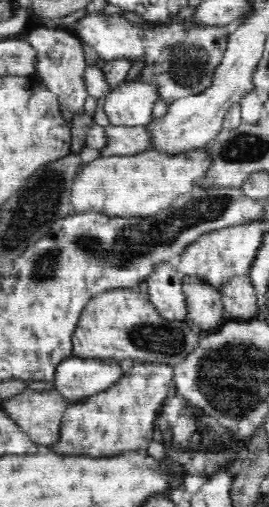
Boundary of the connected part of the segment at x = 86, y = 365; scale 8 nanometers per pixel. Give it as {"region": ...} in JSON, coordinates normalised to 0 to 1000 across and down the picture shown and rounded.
{"region":[[[242,706],[201,734],[204,767],[268,797],[312,793],[327,783],[405,767],[450,744],[439,710]]]}

